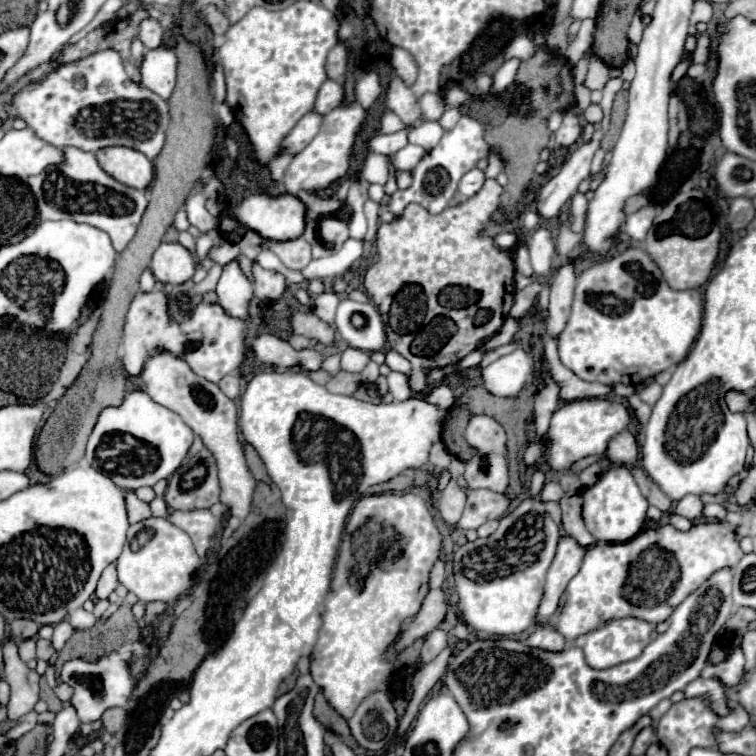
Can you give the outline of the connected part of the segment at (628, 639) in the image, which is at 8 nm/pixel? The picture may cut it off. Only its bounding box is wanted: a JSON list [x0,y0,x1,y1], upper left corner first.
[574,617,652,669]

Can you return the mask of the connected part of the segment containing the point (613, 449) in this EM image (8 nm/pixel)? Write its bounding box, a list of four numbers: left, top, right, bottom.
[606,431,638,465]

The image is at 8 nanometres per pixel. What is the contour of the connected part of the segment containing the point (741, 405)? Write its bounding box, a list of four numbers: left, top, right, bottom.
[728,393,750,411]

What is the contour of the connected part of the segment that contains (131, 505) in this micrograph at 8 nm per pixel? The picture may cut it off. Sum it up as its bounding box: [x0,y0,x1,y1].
[126,491,152,523]

